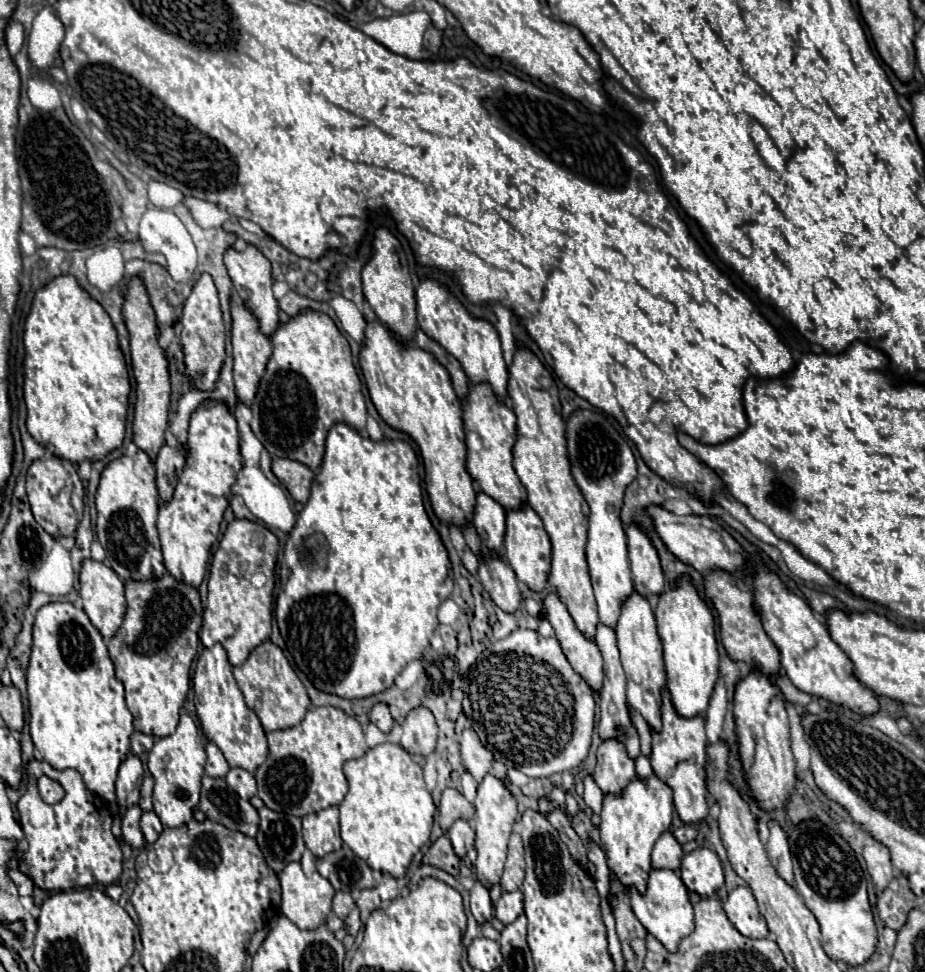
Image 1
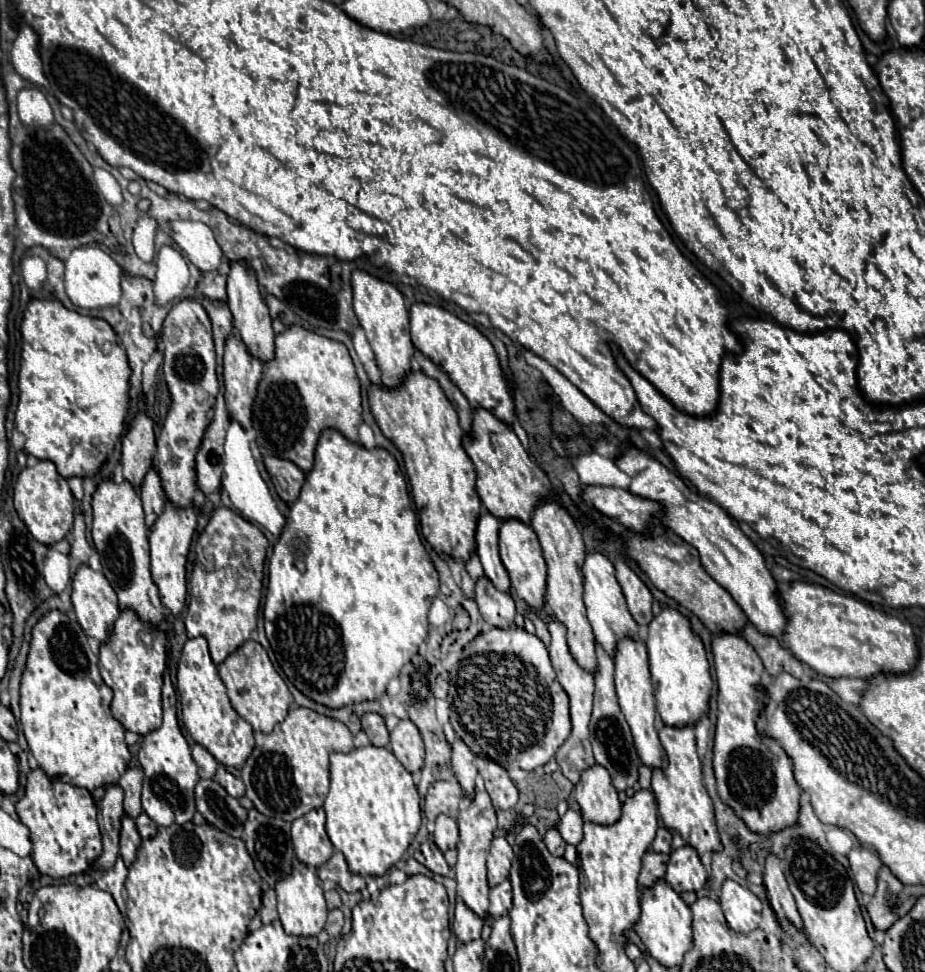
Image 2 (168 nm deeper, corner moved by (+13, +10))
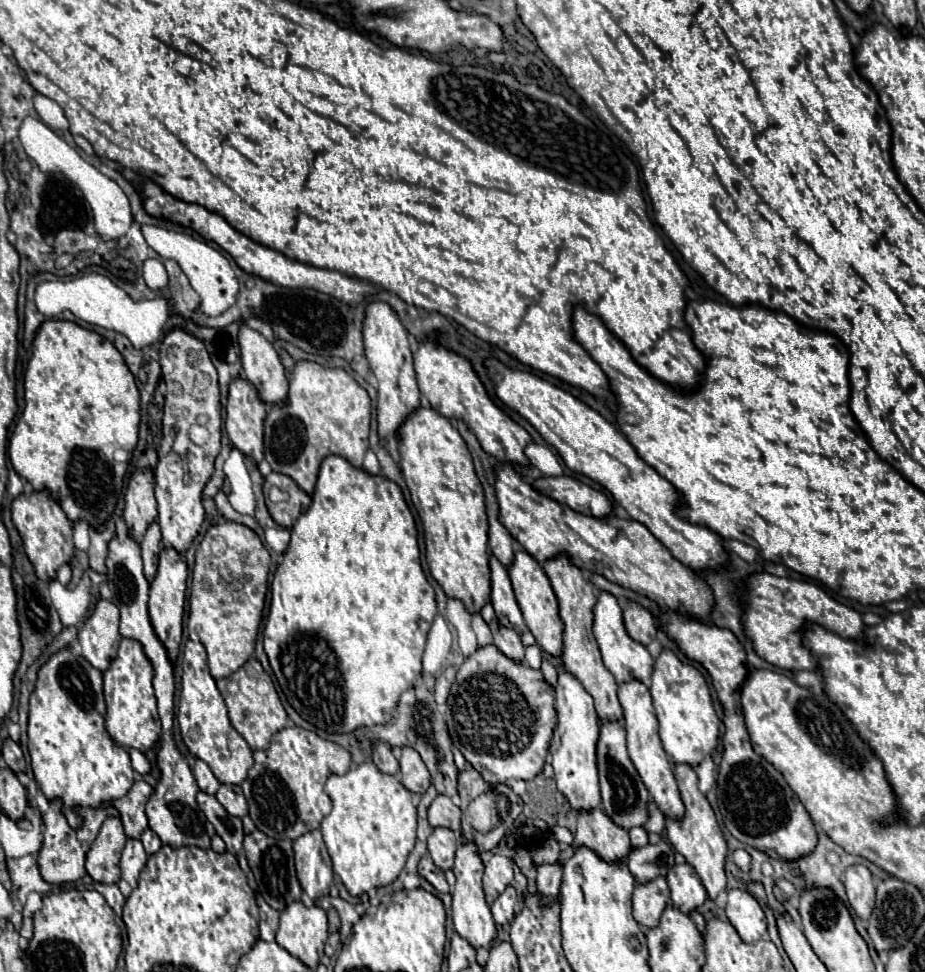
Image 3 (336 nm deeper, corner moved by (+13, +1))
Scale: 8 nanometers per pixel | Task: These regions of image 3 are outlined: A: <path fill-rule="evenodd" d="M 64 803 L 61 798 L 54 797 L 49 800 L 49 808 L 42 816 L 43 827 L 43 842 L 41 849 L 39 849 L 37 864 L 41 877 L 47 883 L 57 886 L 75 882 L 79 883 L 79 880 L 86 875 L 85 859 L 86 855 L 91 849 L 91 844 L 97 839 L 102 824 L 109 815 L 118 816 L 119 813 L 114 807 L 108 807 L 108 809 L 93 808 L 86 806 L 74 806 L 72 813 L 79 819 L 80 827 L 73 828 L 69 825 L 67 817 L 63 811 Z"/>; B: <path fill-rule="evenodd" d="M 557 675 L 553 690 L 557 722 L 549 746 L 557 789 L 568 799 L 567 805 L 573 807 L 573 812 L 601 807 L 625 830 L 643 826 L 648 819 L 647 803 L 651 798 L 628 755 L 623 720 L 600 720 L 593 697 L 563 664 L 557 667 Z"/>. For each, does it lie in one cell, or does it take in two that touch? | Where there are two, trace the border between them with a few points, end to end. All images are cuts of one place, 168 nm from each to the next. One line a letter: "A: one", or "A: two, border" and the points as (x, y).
A: one
B: two, border (600, 720), (595, 746), (595, 758), (601, 806)

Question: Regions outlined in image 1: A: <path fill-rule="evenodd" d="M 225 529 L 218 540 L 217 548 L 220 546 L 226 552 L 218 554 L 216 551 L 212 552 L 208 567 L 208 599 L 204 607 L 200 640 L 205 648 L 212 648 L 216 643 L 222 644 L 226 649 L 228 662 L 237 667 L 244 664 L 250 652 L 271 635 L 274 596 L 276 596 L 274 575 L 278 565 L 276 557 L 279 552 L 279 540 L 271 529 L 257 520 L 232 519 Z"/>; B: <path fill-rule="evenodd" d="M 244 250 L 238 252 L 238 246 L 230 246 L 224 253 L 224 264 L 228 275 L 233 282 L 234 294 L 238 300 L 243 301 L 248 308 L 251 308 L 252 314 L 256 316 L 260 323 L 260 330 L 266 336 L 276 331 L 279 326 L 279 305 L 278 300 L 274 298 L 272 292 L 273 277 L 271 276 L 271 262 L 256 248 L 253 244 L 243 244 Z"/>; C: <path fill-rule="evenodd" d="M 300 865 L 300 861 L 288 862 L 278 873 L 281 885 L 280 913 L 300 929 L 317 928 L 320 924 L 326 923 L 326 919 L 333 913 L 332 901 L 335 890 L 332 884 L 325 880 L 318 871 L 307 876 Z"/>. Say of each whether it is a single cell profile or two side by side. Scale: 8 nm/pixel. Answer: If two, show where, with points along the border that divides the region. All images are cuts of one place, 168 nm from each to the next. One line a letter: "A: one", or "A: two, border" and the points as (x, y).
A: one
B: one
C: one

